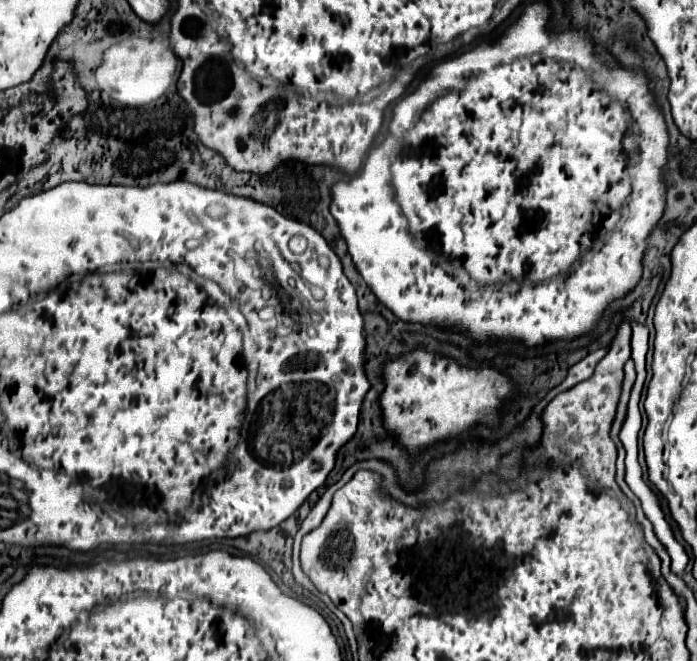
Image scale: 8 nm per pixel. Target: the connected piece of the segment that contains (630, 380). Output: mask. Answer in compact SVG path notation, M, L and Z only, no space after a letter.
M629 359L627 365L625 365L625 389L623 389L623 395L621 395L621 407L627 405L627 399L629 399L629 395L631 395L633 383L635 383L635 377L637 377L637 373L635 373L635 363L633 363L633 359Z

